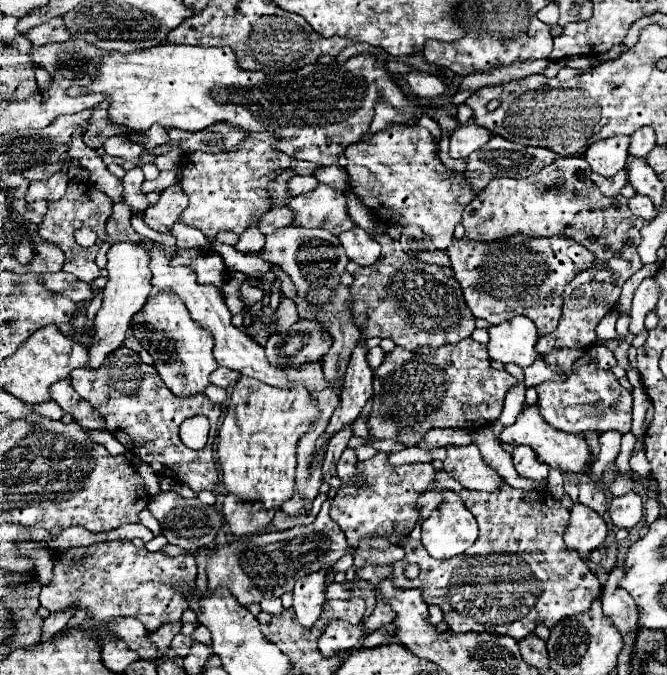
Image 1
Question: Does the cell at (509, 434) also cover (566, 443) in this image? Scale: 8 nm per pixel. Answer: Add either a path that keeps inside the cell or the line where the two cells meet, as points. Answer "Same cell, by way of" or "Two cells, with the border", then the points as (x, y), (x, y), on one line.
Same cell, by way of (522, 428), (553, 451)

